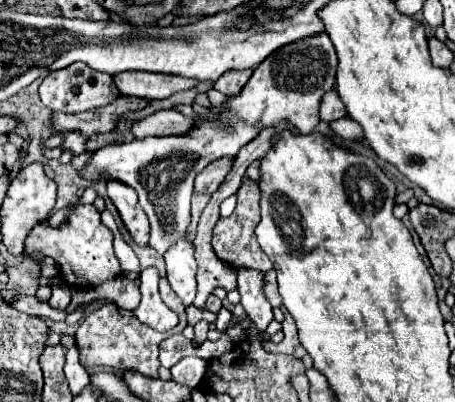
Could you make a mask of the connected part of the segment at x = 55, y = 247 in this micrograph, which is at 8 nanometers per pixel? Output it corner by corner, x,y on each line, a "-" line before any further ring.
77,204
71,208
71,212
67,214
67,218
59,224
59,226
49,226
47,220
43,222
37,222
31,232
27,234
25,238
25,252
37,260
43,260
43,258
53,258
57,260
61,272
59,276
69,284
69,286
99,286
107,280
113,280
119,276
119,260
115,258
113,254
113,234
107,226
103,226
101,218
99,218
99,212
93,208
93,206
85,206
85,204

